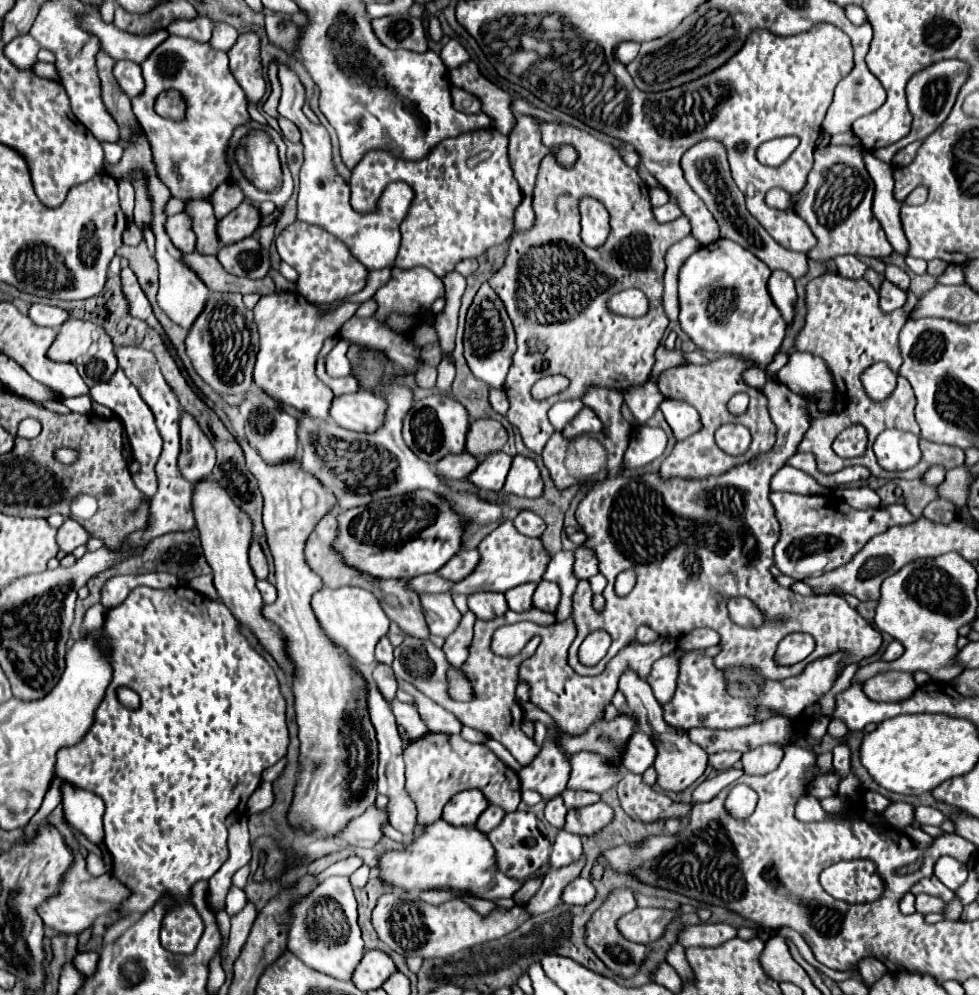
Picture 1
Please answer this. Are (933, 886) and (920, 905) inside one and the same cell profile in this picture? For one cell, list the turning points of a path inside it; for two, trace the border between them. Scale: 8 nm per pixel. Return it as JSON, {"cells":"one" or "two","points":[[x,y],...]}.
{"cells":"two","points":[[915,895],[924,893],[930,896],[941,898],[945,903]]}

